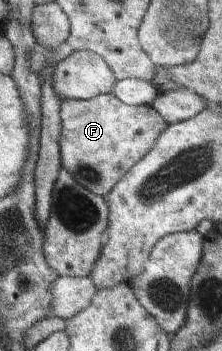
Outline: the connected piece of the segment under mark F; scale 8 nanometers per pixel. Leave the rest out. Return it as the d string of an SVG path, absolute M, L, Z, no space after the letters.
M112 93L88 100L62 100L60 118L62 167L79 185L99 197L105 197L169 127L152 104L127 105Z

